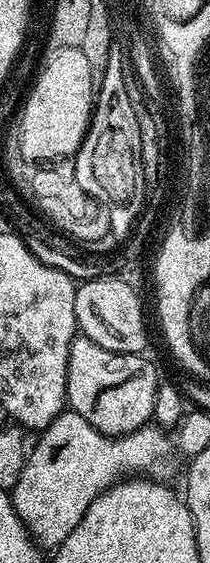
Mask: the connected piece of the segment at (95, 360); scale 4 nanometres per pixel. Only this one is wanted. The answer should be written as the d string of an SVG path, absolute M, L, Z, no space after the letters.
M78 335L69 348L67 362L68 407L77 412L102 436L126 436L153 420L159 377L148 355L112 352Z

